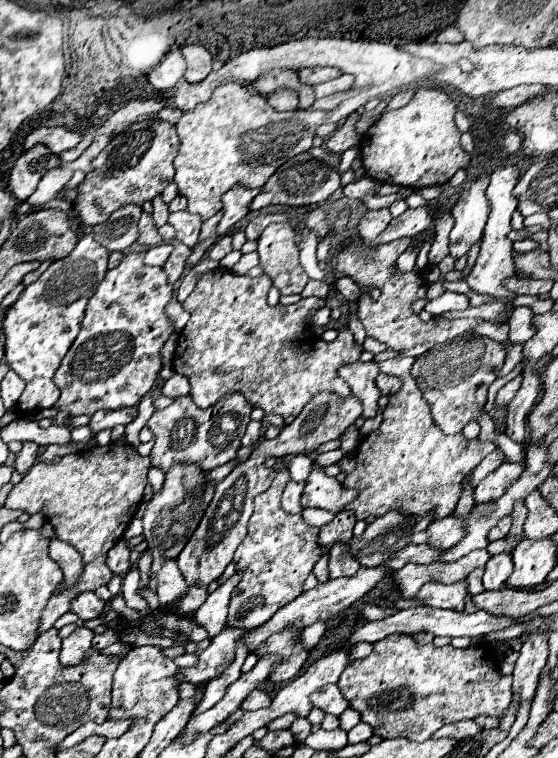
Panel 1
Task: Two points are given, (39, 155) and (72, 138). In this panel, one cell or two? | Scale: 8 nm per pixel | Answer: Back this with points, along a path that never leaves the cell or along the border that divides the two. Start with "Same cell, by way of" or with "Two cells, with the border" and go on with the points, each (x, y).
Two cells, with the border (26, 150), (31, 149), (35, 145), (43, 144), (47, 149), (50, 149), (55, 155), (59, 156)

